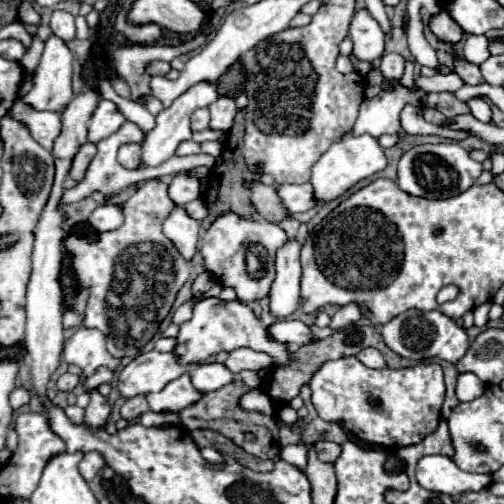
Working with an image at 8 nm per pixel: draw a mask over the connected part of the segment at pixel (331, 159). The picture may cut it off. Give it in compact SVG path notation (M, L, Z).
M347 133L339 143L331 145L329 151L323 153L323 157L311 169L311 185L315 191L317 203L323 205L323 203L337 199L339 195L349 191L361 179L367 179L367 177L379 173L381 169L385 169L385 165L387 165L387 159L385 159L385 153L383 153L381 145L377 143L377 139L373 139L369 135L353 137Z

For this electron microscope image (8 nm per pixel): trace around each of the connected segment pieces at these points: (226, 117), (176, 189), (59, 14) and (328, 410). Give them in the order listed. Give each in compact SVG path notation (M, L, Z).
M219 97L217 101L213 101L209 105L209 113L211 113L211 123L209 127L215 131L229 131L235 119L235 99L231 97Z
M177 173L169 185L169 197L179 203L185 205L189 201L195 201L201 197L201 183L199 177L189 177L183 173Z
M53 11L51 29L63 41L75 39L75 17L69 11Z
M341 357L335 361L327 361L311 379L309 383L313 391L313 405L323 421L339 423L347 431L351 431L361 441L397 449L401 445L413 445L433 433L439 425L441 405L445 397L443 385L443 371L437 363L421 363L407 369L369 369L357 361L357 357Z

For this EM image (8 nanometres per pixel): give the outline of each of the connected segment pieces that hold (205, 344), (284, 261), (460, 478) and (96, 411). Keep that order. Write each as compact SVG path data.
M217 297L205 299L195 305L193 317L179 327L177 347L173 349L173 353L175 353L175 357L179 357L181 365L199 365L205 359L209 359L211 355L217 355L219 351L229 351L235 347L251 347L255 351L265 351L275 359L275 365L287 363L287 359L291 355L289 345L273 341L269 337L267 329L263 327L263 323L255 317L255 313L247 305L243 305L239 301L223 303Z
M287 239L283 247L277 249L277 277L271 285L271 311L275 317L285 319L295 313L299 307L299 281L301 281L301 263L299 263L301 243L297 239Z
M427 455L417 463L417 481L423 489L447 495L479 491L491 485L491 475L461 471L449 457Z
M91 389L89 395L91 395L91 401L85 409L85 423L91 427L103 427L109 419L109 411L111 411L107 397L103 397L97 389Z

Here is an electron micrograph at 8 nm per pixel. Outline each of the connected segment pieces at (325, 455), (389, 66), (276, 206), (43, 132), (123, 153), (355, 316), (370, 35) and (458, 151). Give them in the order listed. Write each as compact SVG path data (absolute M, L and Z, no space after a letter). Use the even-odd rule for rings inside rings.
M317 441L315 443L315 449L317 449L317 455L319 455L321 461L333 463L339 457L341 445L339 443L333 443L333 441Z
M387 53L381 57L379 61L379 71L383 73L385 79L393 81L393 79L401 79L403 77L403 69L405 69L405 61L401 55L397 53Z
M245 181L245 185L251 191L251 205L263 219L271 223L279 223L289 215L289 211L283 207L273 187L263 185L261 181Z
M17 99L15 105L11 107L11 117L25 125L31 133L31 137L45 149L53 147L53 139L59 135L61 121L53 111L37 111L25 101Z
M127 143L119 149L119 163L127 169L137 169L141 157L141 145L139 143Z
M355 303L343 305L343 307L337 311L337 315L331 319L331 325L329 325L329 327L337 331L337 329L343 329L343 327L359 321L361 317L363 317L363 313L361 313L361 309L359 309Z
M367 9L353 15L349 37L353 41L353 53L363 61L377 61L385 49L385 35L379 23L369 15Z
M459 143L419 145L403 153L397 167L397 185L413 197L427 199L449 199L467 191L481 175L481 163L473 161Z

